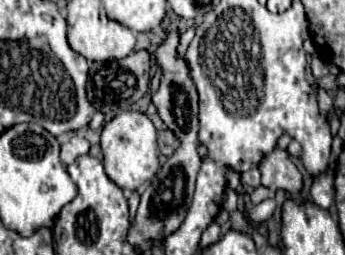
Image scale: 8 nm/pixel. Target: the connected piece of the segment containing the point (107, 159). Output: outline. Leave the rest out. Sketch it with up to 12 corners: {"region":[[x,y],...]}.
{"region":[[122,111],[102,129],[108,177],[136,191],[158,171],[156,127]]}

